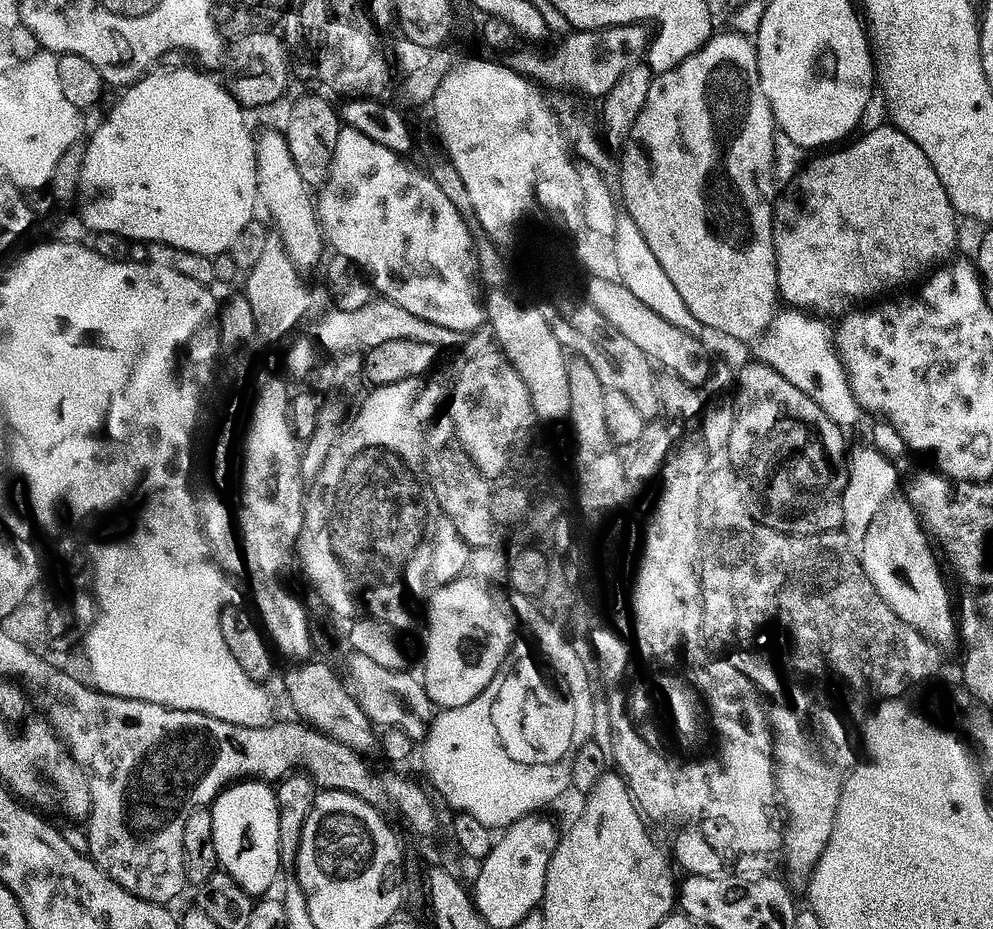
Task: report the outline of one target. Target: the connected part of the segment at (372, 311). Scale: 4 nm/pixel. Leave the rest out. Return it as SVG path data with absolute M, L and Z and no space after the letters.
M383 298L373 299L372 302L356 313L346 313L337 310L330 311L328 317L320 324L320 344L332 354L364 354L386 342L400 342L402 339L417 340L424 343L426 340L444 340L442 326L436 326L422 318L410 314L394 302Z

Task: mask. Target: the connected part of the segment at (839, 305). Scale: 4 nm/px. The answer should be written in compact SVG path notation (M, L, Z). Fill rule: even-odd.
M895 126L887 127L876 128L869 136L862 137L857 144L849 143L844 146L849 146L849 148L841 147L839 150L832 150L824 154L829 154L829 156L824 156L821 160L814 161L813 159L785 191L788 193L785 196L783 193L775 201L778 286L780 287L783 303L788 303L785 305L796 310L803 310L809 314L819 314L824 318L836 315L836 317L839 317L841 314L863 305L860 304L863 300L868 300L871 296L880 296L888 290L906 283L908 280L914 279L918 272L926 269L926 271L929 271L936 265L943 265L955 257L954 252L958 246L958 222L960 220L956 208L952 204L952 199L946 194L946 188L942 185L941 178L938 177L938 172L934 170L934 166L931 165L925 151L908 135Z

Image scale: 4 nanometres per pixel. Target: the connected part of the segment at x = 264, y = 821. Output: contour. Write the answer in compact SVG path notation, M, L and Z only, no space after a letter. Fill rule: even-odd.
M236 782L221 792L211 805L214 818L214 846L219 867L228 872L254 898L264 898L276 884L282 865L280 862L280 807L276 801L277 789L268 782Z

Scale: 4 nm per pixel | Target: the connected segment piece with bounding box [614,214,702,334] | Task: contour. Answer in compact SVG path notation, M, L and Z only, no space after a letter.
M621 215L614 243L621 270L620 283L628 287L636 298L644 302L656 314L666 318L666 322L678 326L678 330L699 333L702 325L698 322L698 318L694 318L694 314L690 312L690 306L686 306L686 302L682 300L682 294L678 294L678 289L674 286L674 282L670 282L666 270L662 270L662 262L654 258L654 250L650 250L650 242L646 242L646 238L642 236L642 230L638 230L638 222L634 222L632 216Z

